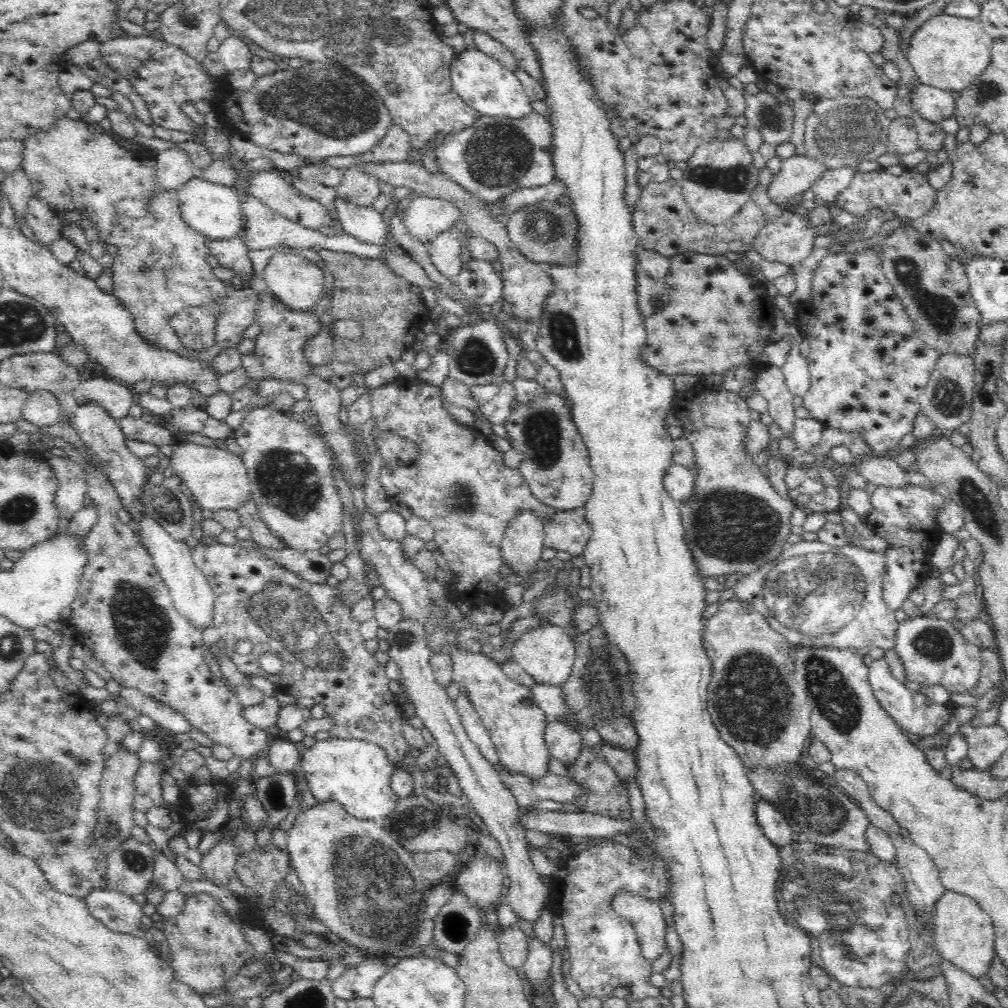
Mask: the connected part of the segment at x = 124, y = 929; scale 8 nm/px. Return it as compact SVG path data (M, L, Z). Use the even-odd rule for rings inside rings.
M109 889L94 890L85 904L89 914L113 932L132 934L143 928L143 906L130 896Z

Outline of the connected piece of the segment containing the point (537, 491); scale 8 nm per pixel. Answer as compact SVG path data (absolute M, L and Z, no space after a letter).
M550 393L546 400L538 400L528 408L511 406L511 414L503 424L507 431L511 446L524 453L524 462L520 464L519 470L524 475L532 494L548 506L553 506L560 511L572 509L583 510L589 501L593 491L594 470L591 466L590 452L582 435L573 422L570 407L562 400L561 396Z

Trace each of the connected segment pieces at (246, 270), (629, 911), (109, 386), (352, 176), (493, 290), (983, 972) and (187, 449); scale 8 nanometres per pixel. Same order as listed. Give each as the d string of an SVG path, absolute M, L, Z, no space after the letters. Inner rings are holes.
M240 236L230 239L212 239L209 242L209 254L215 255L219 264L231 268L236 275L254 276L253 262L249 259L248 251L250 248L242 242Z
M620 894L614 900L614 911L634 928L642 956L648 963L652 964L668 950L668 926L660 906L640 896Z
M101 373L82 381L73 391L73 398L77 404L84 404L88 400L98 400L98 403L119 421L128 416L130 406L134 405L135 393L130 385Z
M350 166L345 169L343 181L335 192L338 197L348 202L370 206L381 194L379 182L380 180L373 174L369 174L364 166Z
M474 258L463 264L455 283L473 305L496 304L505 290L503 278L494 270L494 261Z
M947 891L936 904L933 942L937 952L974 978L987 976L995 957L995 929L992 918L972 898Z
M184 443L172 446L167 450L172 467L184 484L192 492L194 500L198 500L202 509L215 511L218 509L238 510L251 498L250 483L247 478L247 467L241 456L227 451L222 444L216 447L200 446L200 444Z

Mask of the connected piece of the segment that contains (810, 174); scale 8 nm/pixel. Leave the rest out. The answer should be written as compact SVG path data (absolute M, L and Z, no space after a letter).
M808 154L792 155L783 159L780 170L773 175L767 186L769 199L782 207L788 199L811 189L811 184L828 170L820 158L810 158Z

